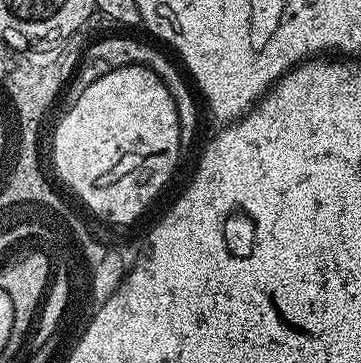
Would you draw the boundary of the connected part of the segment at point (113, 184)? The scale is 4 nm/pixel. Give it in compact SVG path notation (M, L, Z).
M123 67L97 74L95 78L61 117L50 138L56 142L58 165L65 177L70 177L80 195L95 205L92 215L112 223L132 223L159 197L180 163L178 109L170 89L149 67Z

